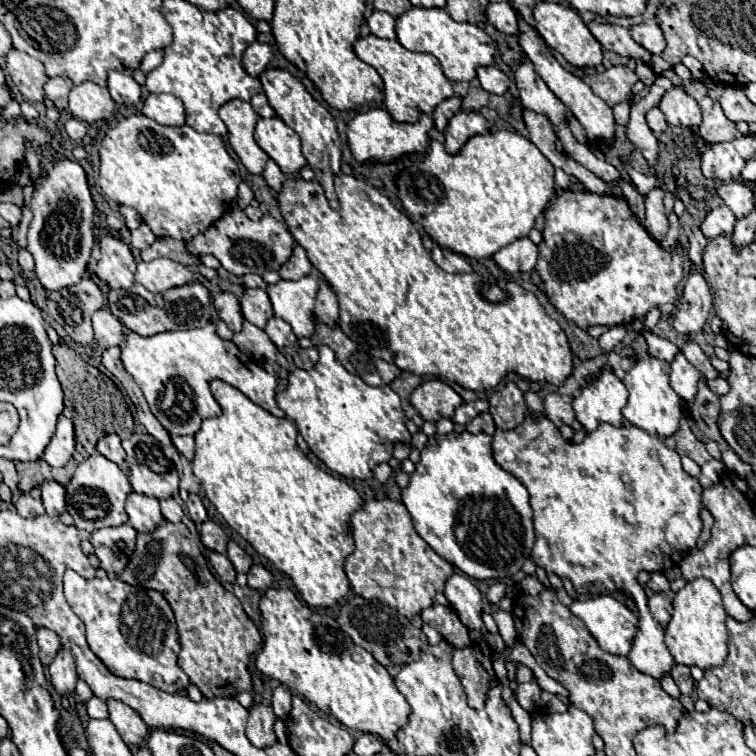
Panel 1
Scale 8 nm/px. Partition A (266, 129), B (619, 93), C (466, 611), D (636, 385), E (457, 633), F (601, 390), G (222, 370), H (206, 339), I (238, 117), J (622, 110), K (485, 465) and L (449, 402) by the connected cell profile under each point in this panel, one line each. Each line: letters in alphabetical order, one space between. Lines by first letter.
A
B
C
D
E
F
G H
I
J
K
L

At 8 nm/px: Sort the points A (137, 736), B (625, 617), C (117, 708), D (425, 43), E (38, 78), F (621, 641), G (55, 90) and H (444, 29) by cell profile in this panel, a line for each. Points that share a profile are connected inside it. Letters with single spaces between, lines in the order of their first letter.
A C
B F
D H
E
G

